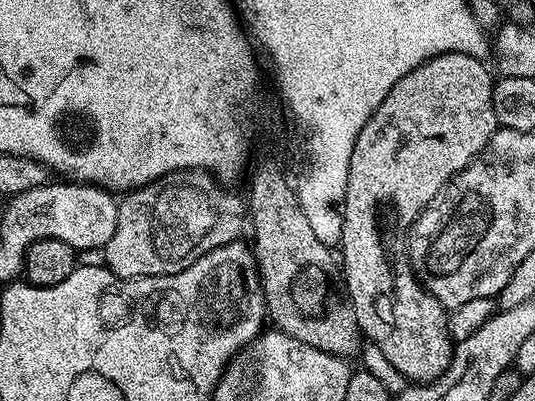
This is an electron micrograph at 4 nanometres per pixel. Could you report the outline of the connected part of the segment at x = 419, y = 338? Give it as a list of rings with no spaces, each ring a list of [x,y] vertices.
[[[444,53],[419,67],[415,67],[410,73],[403,75],[403,79],[399,79],[399,83],[395,83],[395,87],[391,87],[391,91],[387,91],[387,99],[383,99],[383,103],[379,103],[375,115],[371,115],[371,119],[367,119],[363,131],[359,131],[359,139],[355,139],[355,151],[351,151],[351,167],[347,171],[347,191],[345,192],[341,218],[341,240],[339,242],[339,261],[343,266],[343,284],[345,292],[352,300],[355,319],[362,334],[368,338],[371,344],[379,347],[379,351],[383,351],[383,355],[387,355],[387,359],[395,366],[395,371],[402,373],[406,382],[409,383],[428,383],[435,380],[436,377],[443,376],[453,358],[455,341],[449,334],[449,313],[439,303],[439,299],[435,299],[435,295],[431,295],[422,287],[417,274],[413,272],[413,267],[409,263],[406,237],[416,223],[419,214],[441,194],[441,190],[449,184],[456,173],[463,171],[472,161],[480,157],[489,140],[497,134],[499,126],[493,110],[495,78],[489,74],[489,69],[485,64],[486,62],[482,58],[472,57],[466,53]]]

